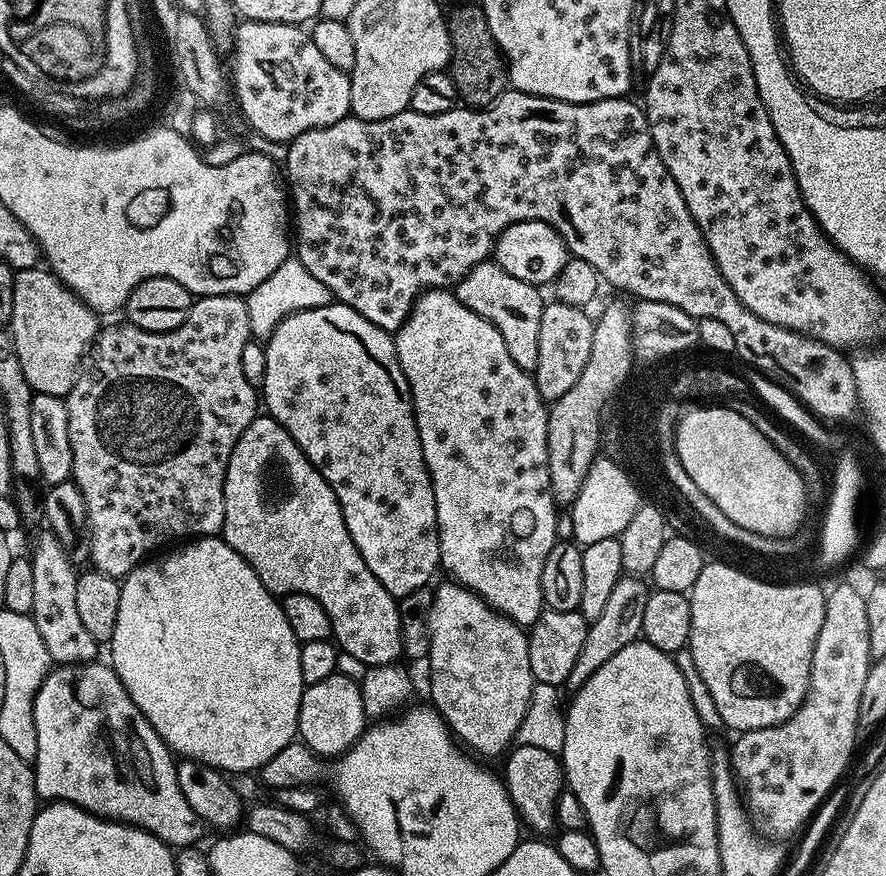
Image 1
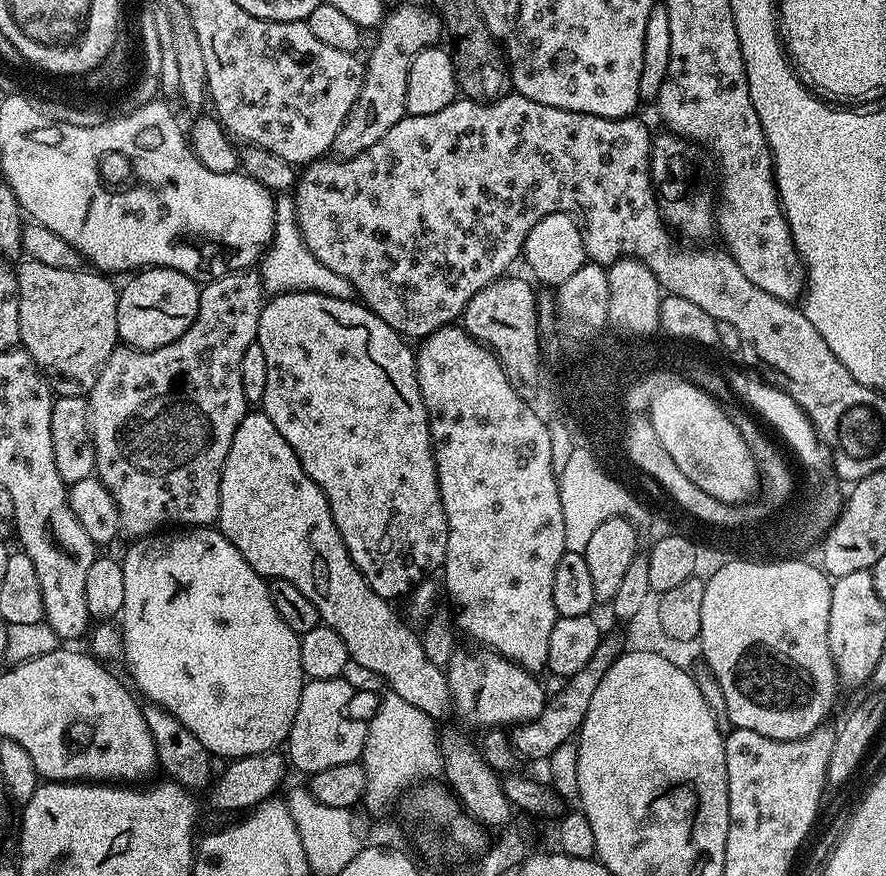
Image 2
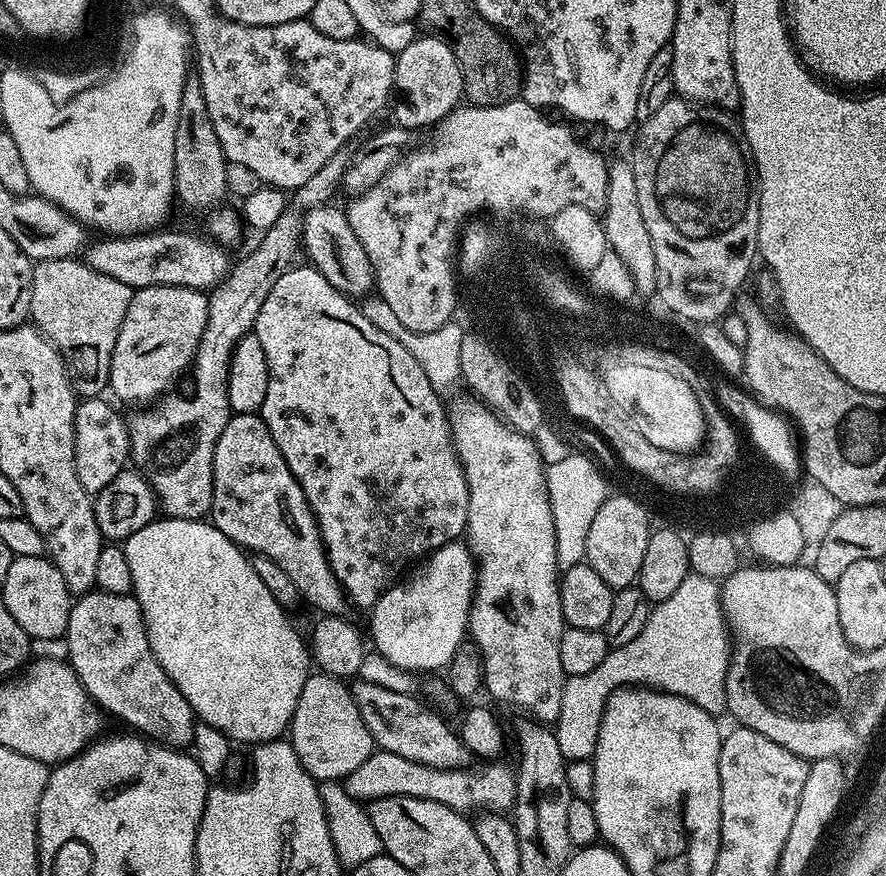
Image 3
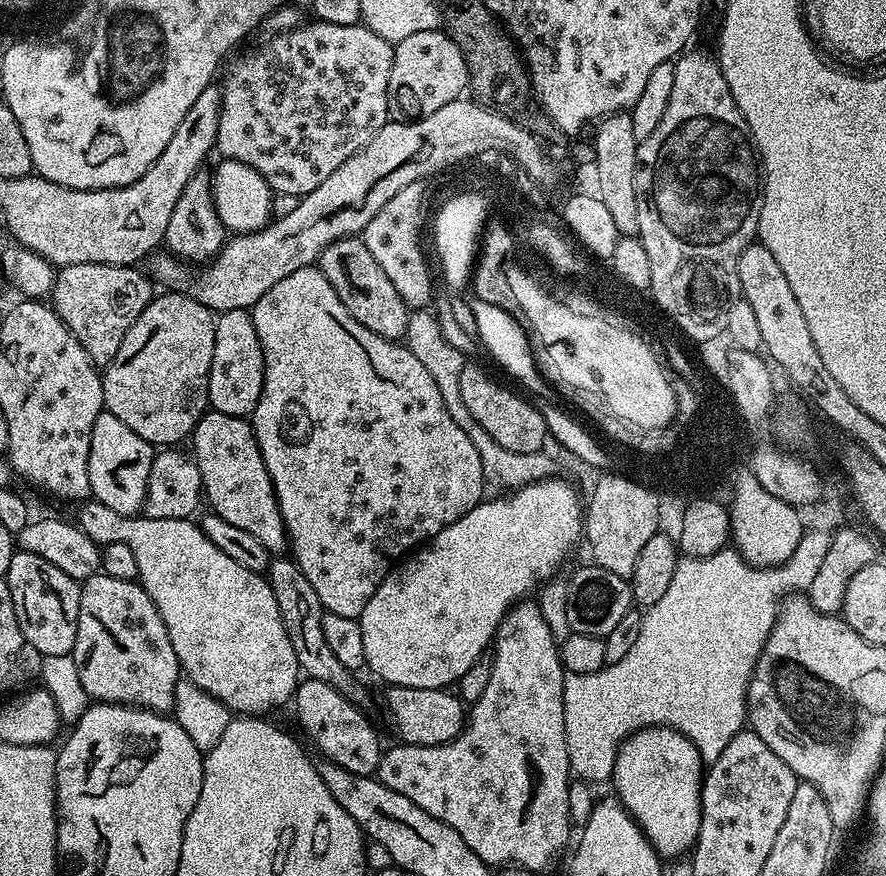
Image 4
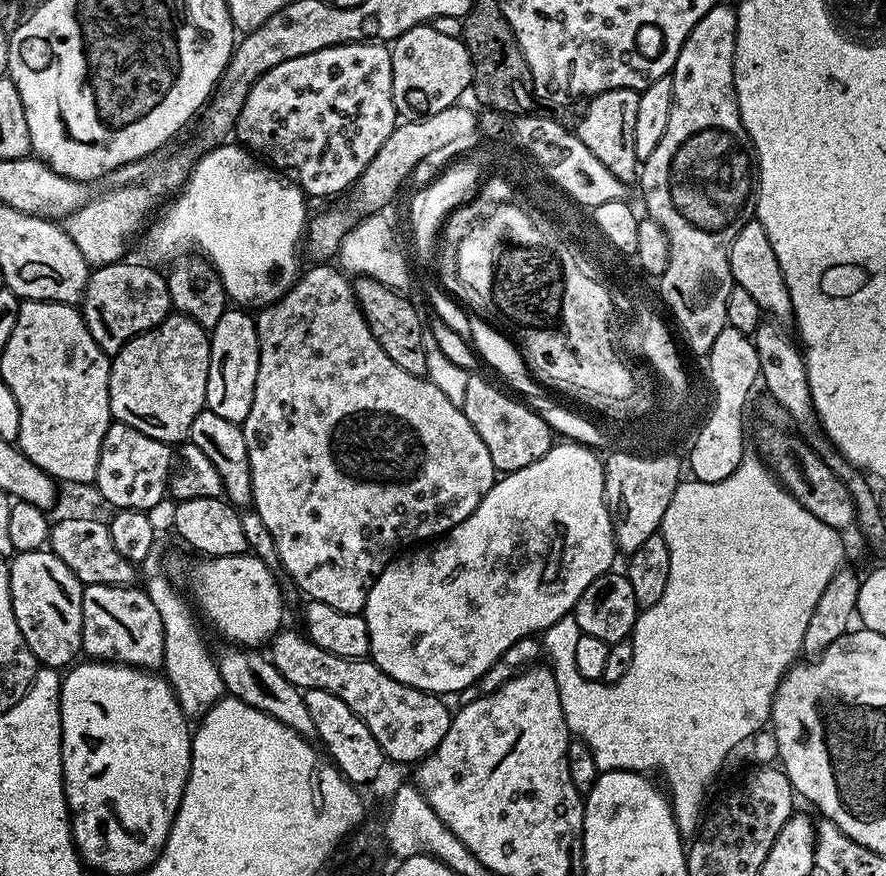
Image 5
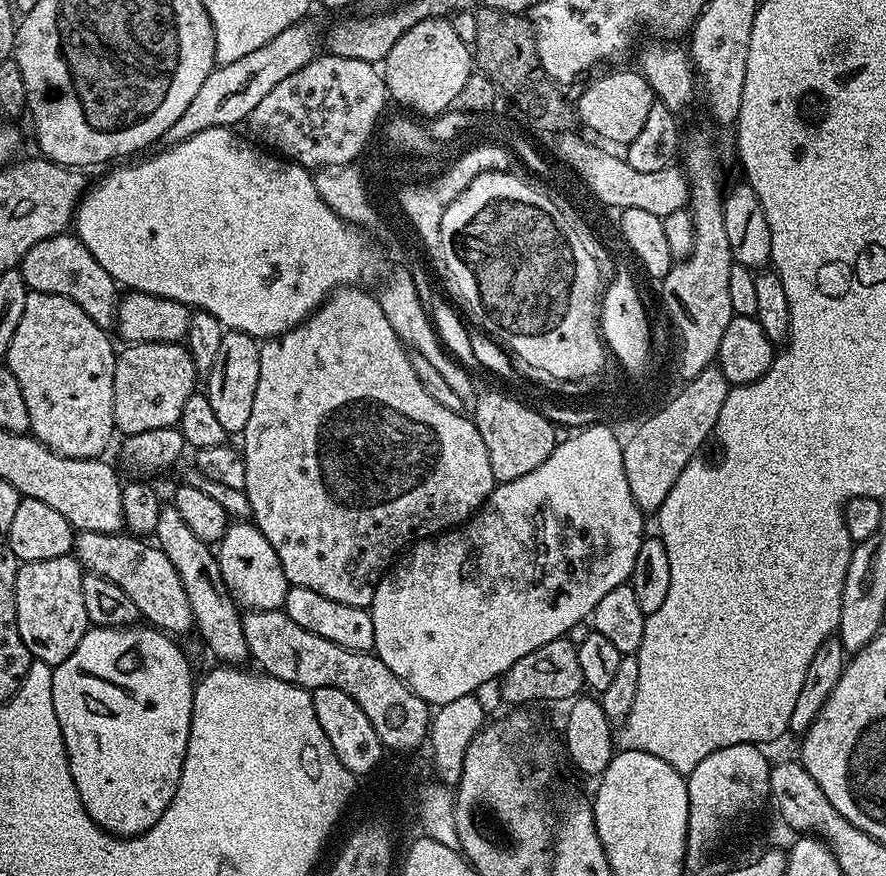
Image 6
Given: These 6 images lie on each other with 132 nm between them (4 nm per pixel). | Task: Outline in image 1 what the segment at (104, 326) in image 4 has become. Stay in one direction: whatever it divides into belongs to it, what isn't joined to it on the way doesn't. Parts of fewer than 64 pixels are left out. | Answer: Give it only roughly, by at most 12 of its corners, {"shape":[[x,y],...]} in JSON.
{"shape":[[47,267],[19,269],[10,331],[33,393],[67,397],[102,327]]}

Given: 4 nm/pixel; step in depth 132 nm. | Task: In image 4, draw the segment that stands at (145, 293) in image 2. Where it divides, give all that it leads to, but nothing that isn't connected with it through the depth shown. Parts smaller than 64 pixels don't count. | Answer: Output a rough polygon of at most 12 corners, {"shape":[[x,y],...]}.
{"shape":[[153,295],[103,369],[106,411],[153,446],[210,408],[216,316]]}

